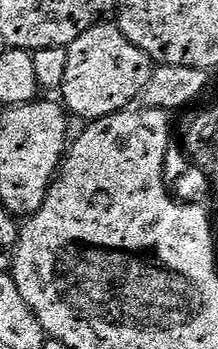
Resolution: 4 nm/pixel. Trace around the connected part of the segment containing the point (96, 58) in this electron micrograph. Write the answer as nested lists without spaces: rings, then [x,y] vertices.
[[[108,24],[92,25],[90,31],[78,35],[66,50],[68,58],[64,61],[64,82],[60,85],[59,96],[69,114],[88,117],[84,119],[89,122],[129,108],[135,102],[132,100],[143,94],[146,83],[150,83],[154,68],[152,58],[126,39],[119,24]]]

